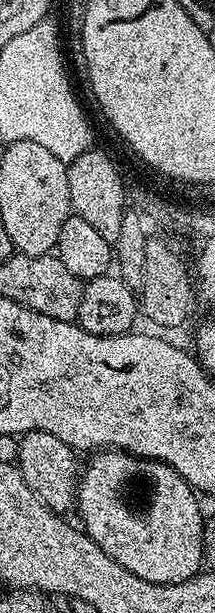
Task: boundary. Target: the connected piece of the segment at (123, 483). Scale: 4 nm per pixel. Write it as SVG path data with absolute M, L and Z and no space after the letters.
M97 451L90 457L93 458L90 459L85 474L82 477L80 474L75 485L75 509L77 505L78 511L81 512L82 523L80 522L80 524L90 539L109 555L115 563L119 563L127 571L139 575L139 579L147 579L151 583L167 583L170 585L171 583L186 581L187 578L194 576L199 569L199 541L195 536L195 521L193 525L193 501L189 498L191 496L189 487L181 481L177 473L169 465L163 464L162 461L149 461L146 457L136 457L134 453Z

